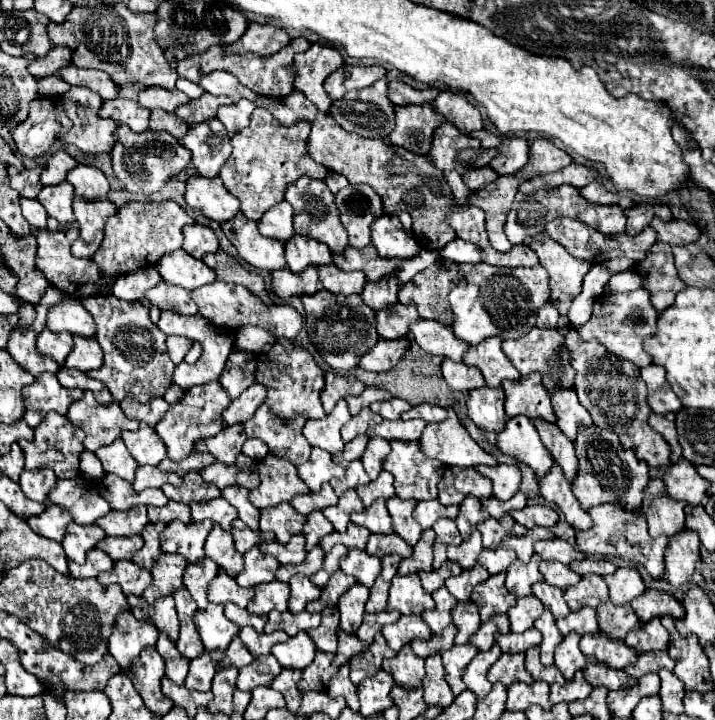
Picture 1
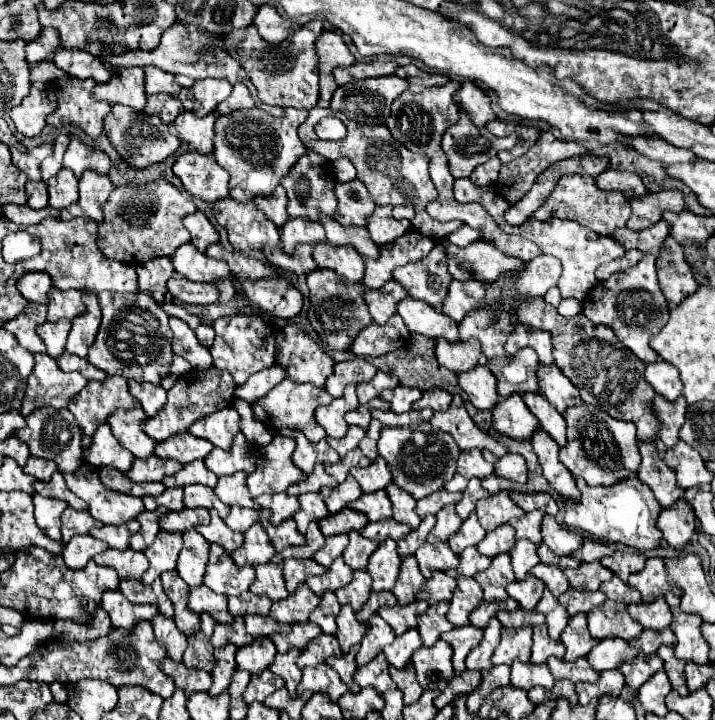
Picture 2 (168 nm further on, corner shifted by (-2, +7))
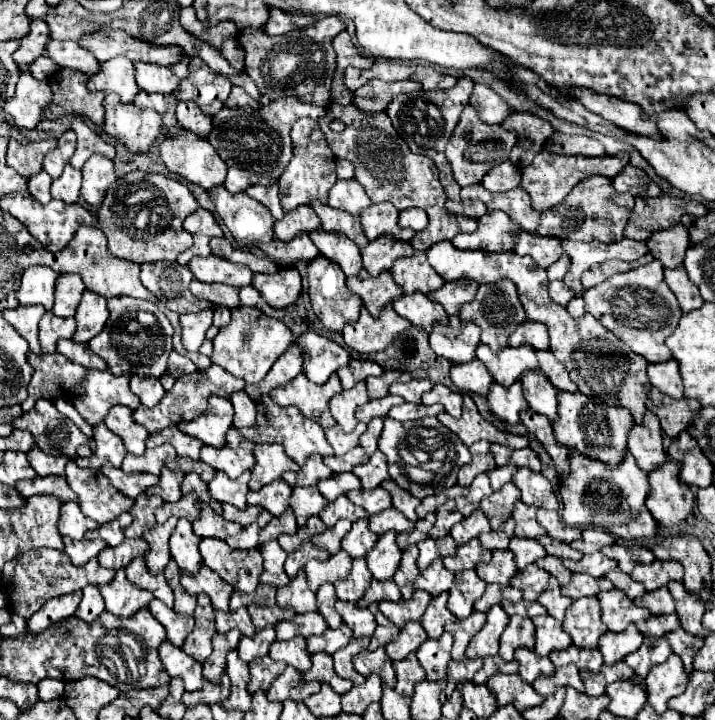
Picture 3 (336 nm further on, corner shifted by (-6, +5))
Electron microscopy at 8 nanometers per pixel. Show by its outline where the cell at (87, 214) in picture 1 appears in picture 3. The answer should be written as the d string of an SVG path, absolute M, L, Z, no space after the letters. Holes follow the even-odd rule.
M93 154L85 162L81 172L83 172L81 196L91 208L97 208L99 202L103 202L103 194L107 192L107 188L117 180L113 174L113 162L103 154Z

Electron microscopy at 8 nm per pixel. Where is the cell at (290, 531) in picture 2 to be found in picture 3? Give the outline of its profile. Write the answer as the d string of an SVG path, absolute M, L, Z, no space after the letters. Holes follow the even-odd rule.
M285 510L281 516L273 516L271 522L259 530L259 542L267 542L271 538L277 538L279 534L295 534L297 532L297 522L295 522L295 514L293 510Z

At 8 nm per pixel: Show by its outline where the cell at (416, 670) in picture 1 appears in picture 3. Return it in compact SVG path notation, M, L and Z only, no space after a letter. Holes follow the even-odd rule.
M411 620L401 628L399 636L385 646L385 650L391 660L403 660L407 654L415 652L425 640L427 640L427 632L423 630L423 626Z

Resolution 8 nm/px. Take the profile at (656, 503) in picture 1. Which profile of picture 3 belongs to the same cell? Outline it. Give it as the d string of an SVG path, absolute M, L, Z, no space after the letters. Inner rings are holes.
M645 412L643 424L635 424L629 432L627 442L629 452L635 456L641 470L651 472L655 466L665 462L665 450L663 450L663 436L659 420L653 412Z

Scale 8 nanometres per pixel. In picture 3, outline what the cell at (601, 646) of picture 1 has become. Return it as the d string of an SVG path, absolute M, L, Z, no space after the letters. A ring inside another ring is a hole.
M609 590L609 592L599 592L597 594L601 602L601 618L603 624L611 632L621 632L629 624L635 624L637 620L645 620L651 612L647 606L635 606L631 598L627 598L621 590Z

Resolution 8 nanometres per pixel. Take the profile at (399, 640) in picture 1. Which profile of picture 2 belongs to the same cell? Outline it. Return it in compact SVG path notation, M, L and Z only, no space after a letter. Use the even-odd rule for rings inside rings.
M415 600L415 604L407 606L393 606L393 608L379 608L379 616L395 630L395 634L403 634L411 628L417 628L419 614L425 614L429 604L423 604L423 600Z

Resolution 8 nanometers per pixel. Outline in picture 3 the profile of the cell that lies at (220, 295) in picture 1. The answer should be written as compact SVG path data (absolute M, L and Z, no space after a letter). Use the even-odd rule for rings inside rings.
M279 268L275 274L255 274L253 286L273 308L287 308L299 298L301 276L295 268Z

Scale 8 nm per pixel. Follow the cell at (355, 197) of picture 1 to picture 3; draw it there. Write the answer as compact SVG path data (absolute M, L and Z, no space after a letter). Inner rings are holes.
M337 180L337 184L329 190L329 206L347 210L349 214L359 214L363 208L371 206L369 196L365 194L363 186L355 180Z

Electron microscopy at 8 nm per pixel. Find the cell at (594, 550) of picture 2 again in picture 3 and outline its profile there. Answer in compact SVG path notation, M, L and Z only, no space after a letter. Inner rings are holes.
M587 528L587 530L583 530L581 540L571 542L571 546L577 548L577 550L581 550L581 552L585 552L585 554L589 554L589 552L601 550L603 546L609 546L609 544L613 544L613 542L615 542L615 538L613 538L611 534L607 534L607 532L603 532L603 530Z

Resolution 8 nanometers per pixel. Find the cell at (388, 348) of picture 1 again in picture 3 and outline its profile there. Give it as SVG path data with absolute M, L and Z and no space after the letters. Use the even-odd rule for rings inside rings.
M365 306L361 308L363 310L357 322L347 324L341 332L345 344L359 354L373 354L373 352L385 350L391 344L391 338L407 330L407 326L411 324L405 318L401 318L399 314L395 314L391 306L385 306L379 318L373 318Z

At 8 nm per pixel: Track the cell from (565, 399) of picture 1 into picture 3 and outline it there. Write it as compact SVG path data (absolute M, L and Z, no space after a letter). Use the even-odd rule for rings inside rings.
M539 350L539 352L537 352L537 358L539 358L539 368L547 374L547 378L551 380L551 384L553 384L557 390L577 392L575 382L571 382L567 370L565 370L565 368L561 366L561 362L553 356L553 352L549 352L549 350Z

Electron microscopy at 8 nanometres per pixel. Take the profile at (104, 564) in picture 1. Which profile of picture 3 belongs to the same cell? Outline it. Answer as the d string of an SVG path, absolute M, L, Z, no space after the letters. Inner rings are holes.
M63 538L65 544L65 554L71 558L71 562L75 566L83 566L89 558L97 556L99 550L103 550L103 546L107 546L103 540L71 540L71 538Z

